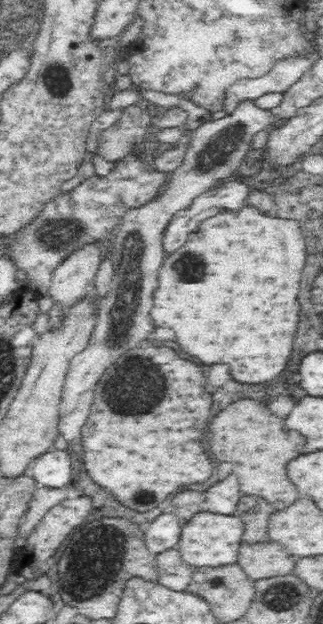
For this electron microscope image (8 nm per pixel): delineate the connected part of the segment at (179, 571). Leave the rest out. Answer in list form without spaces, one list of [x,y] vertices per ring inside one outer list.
[[[176,548],[159,554],[158,562],[158,584],[171,591],[186,591],[193,582],[196,569],[187,566],[182,559],[180,551]]]

